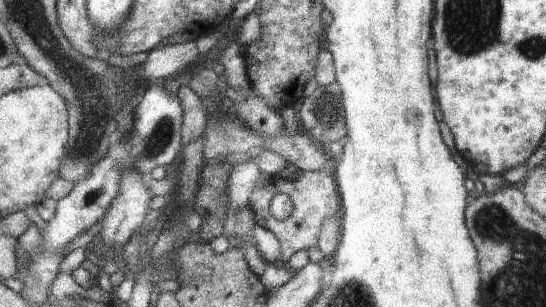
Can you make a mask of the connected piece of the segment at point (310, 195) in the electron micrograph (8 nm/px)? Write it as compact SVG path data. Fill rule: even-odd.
M333 164L321 166L319 171L300 171L300 175L291 179L271 177L263 187L256 187L251 193L251 211L255 221L261 227L273 232L281 243L280 261L287 263L299 250L308 250L317 245L321 238L324 221L339 212L341 199L337 197L337 185L334 183ZM277 193L286 193L292 199L294 208L285 220L277 220L270 214L270 201Z

